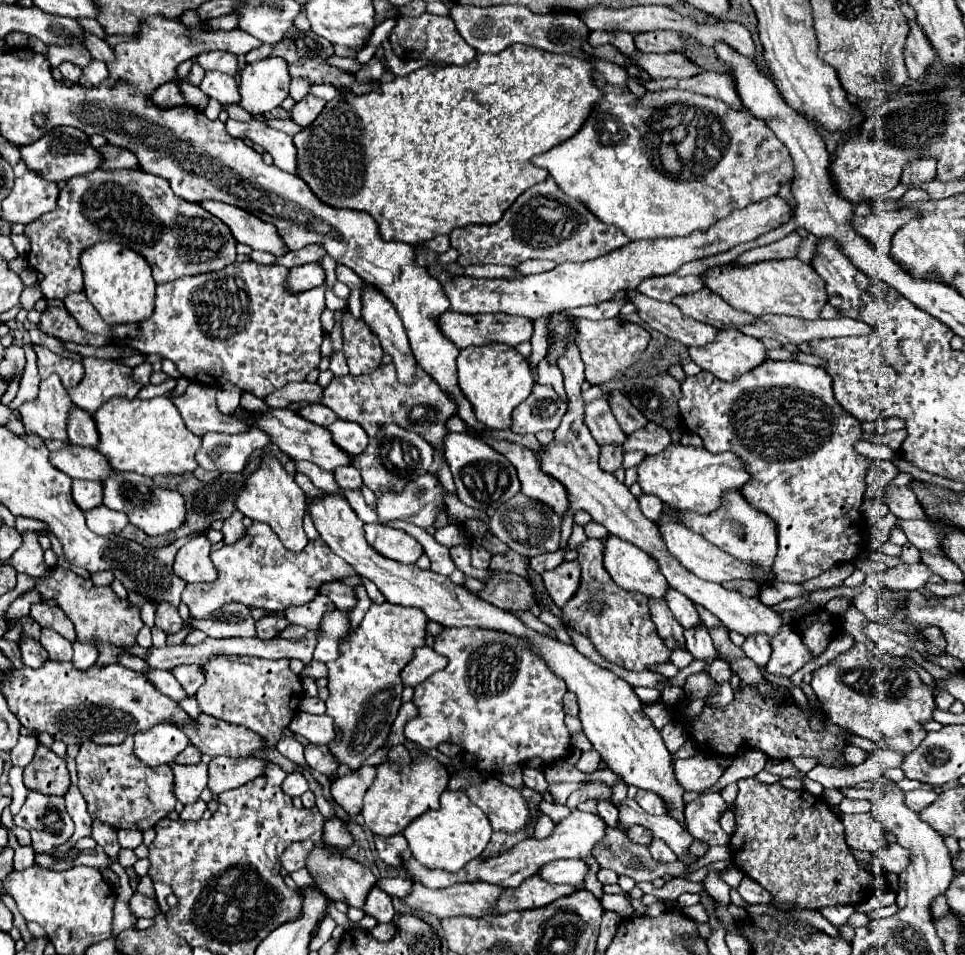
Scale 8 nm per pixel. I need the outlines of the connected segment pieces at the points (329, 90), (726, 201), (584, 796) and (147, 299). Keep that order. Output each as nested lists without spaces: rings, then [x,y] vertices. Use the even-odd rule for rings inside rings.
[[[314,84],[310,87],[309,92],[327,102],[331,101],[338,94],[337,89],[329,84]]]
[[[613,86],[603,90],[605,98],[595,104],[587,124],[557,148],[533,156],[533,164],[549,170],[567,196],[583,202],[603,224],[617,226],[629,240],[681,238],[695,230],[705,232],[729,212],[777,194],[779,184],[793,178],[793,160],[785,144],[745,106],[733,110],[721,100],[685,90],[645,92],[643,98],[635,98],[631,92],[621,94]]]
[[[593,780],[593,782],[581,786],[579,790],[575,790],[575,792],[567,798],[567,806],[569,806],[571,810],[575,810],[577,804],[581,804],[581,802],[585,802],[585,800],[589,800],[589,798],[591,798],[591,800],[597,800],[597,798],[611,800],[611,788],[609,788],[607,784],[603,784],[603,782],[599,782],[599,780]]]
[[[101,242],[87,248],[81,256],[81,268],[85,274],[85,294],[99,316],[109,326],[119,324],[139,324],[151,318],[155,308],[155,280],[151,276],[151,266],[129,248],[115,242]]]

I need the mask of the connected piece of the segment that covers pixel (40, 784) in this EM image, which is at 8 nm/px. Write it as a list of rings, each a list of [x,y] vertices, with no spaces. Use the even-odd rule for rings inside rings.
[[[43,744],[37,746],[33,762],[25,768],[23,782],[29,790],[39,790],[45,794],[67,794],[71,784],[65,760]]]

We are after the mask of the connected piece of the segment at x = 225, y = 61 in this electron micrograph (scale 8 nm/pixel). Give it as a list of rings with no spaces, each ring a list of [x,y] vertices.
[[[215,50],[215,52],[203,52],[197,56],[197,62],[205,68],[205,70],[217,70],[229,76],[237,74],[237,56],[231,52],[223,52],[223,50]]]

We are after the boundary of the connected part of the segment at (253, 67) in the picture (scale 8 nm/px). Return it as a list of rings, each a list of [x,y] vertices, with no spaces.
[[[279,56],[251,62],[241,72],[241,102],[249,114],[265,114],[277,108],[289,96],[289,66]]]

